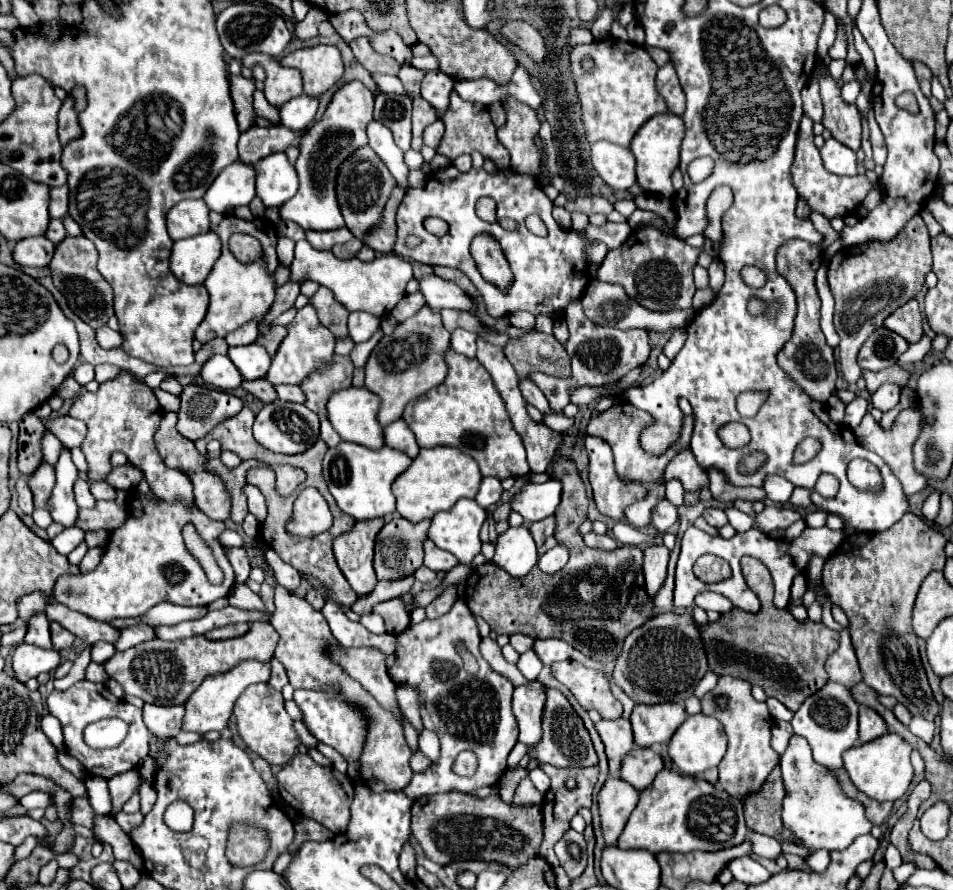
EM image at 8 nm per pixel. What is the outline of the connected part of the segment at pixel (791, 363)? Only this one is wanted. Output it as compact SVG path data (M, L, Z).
M790 240L784 244L776 256L780 274L786 276L788 282L792 282L792 288L798 298L798 314L794 320L794 334L784 344L784 348L778 352L778 366L816 402L826 404L830 394L834 392L836 384L836 366L834 366L834 354L832 348L828 348L824 334L820 330L820 298L816 294L814 276L822 262L822 250L818 246L812 246L804 240Z

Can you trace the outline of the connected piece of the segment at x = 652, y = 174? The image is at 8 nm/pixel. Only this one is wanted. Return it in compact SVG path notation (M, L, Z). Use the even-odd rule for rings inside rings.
M670 112L656 114L656 116L652 116L648 122L644 122L640 126L636 136L632 138L630 150L632 150L634 158L636 158L636 180L638 180L638 186L642 190L652 192L652 194L660 194L664 198L674 196L670 176L678 168L682 138L684 138L682 118L678 118L676 114L670 114Z

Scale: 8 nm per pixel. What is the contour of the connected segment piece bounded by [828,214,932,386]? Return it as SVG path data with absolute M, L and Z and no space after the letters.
M916 214L896 240L868 242L864 246L848 246L836 252L828 266L828 284L836 300L834 326L840 336L840 368L842 378L854 386L862 374L858 352L866 338L882 326L882 322L904 302L912 300L924 286L924 276L932 270L930 234L924 220Z

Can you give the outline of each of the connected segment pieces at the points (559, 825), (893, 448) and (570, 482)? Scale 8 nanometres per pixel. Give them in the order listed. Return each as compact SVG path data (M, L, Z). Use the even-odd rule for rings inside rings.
M540 764L540 768L548 774L550 778L550 790L544 794L544 802L542 802L542 816L544 816L544 840L542 840L542 846L540 846L540 856L544 860L548 860L550 866L558 866L558 858L554 854L554 844L556 840L560 840L560 836L570 828L570 818L578 812L578 808L586 806L590 808L592 804L592 788L598 780L598 766L588 766L588 768L556 768L556 766L550 766L550 764ZM566 776L574 776L578 780L578 788L574 792L568 792L564 788L564 778Z
M912 406L912 408L902 410L902 412L896 416L896 420L894 420L894 424L892 424L890 430L884 430L884 428L880 426L880 422L876 422L876 420L872 418L872 414L864 416L864 420L860 422L860 428L854 428L856 440L860 440L860 444L864 444L864 448L868 448L868 450L872 450L872 452L876 452L878 456L884 458L884 462L892 468L892 472L896 474L896 478L902 482L902 488L904 488L904 492L906 492L908 496L924 490L926 484L928 484L928 478L926 478L924 474L916 472L916 468L914 468L914 456L912 456L914 442L916 442L916 438L920 436L924 424L928 424L928 418L924 420L920 406Z
M560 456L554 466L554 476L562 484L562 500L560 500L560 506L556 508L556 530L568 530L568 552L570 552L568 564L556 576L548 576L540 572L538 568L534 568L524 578L510 578L508 572L494 566L492 562L486 562L478 566L476 570L472 570L466 582L466 604L476 616L484 618L496 634L510 636L510 634L522 632L534 640L536 638L558 638L558 640L568 642L572 648L580 650L584 656L604 666L612 666L614 660L622 652L624 638L634 628L642 626L656 614L654 600L648 596L646 586L644 586L642 550L638 546L620 546L612 552L588 548L582 542L582 536L578 534L578 526L586 520L586 510L588 510L590 500L586 496L586 486L580 478L580 472L574 460Z

